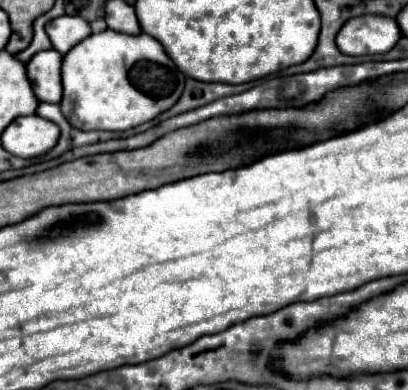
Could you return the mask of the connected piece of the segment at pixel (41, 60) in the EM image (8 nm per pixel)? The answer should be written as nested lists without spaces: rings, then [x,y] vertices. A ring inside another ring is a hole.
[[[56,49],[40,51],[26,63],[28,79],[34,87],[34,95],[38,97],[38,101],[60,103],[62,99],[60,65],[62,65],[62,55]]]

